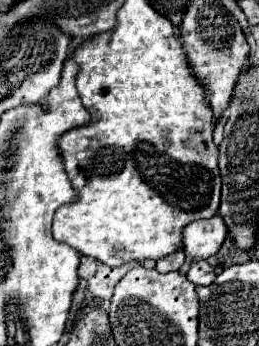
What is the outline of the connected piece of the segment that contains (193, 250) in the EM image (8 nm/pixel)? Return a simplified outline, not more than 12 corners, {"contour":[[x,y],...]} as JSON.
{"contour":[[219,215],[189,223],[183,231],[187,257],[193,261],[215,255],[227,227]]}

